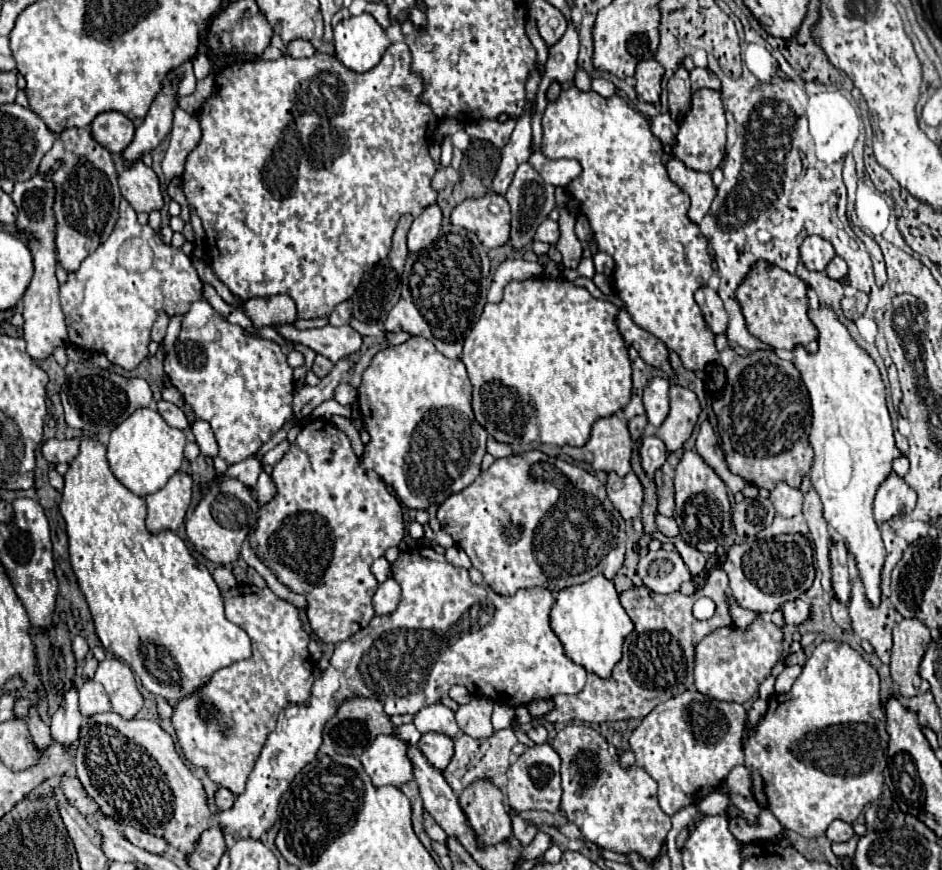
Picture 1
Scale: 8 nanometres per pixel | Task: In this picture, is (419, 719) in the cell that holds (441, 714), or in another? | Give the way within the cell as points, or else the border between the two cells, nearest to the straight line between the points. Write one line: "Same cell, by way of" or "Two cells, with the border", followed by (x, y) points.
Same cell, by way of (430, 718)

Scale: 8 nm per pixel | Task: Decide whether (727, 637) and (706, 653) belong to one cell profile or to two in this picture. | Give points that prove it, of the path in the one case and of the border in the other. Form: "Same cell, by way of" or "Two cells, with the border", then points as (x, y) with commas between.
Same cell, by way of (718, 648)

